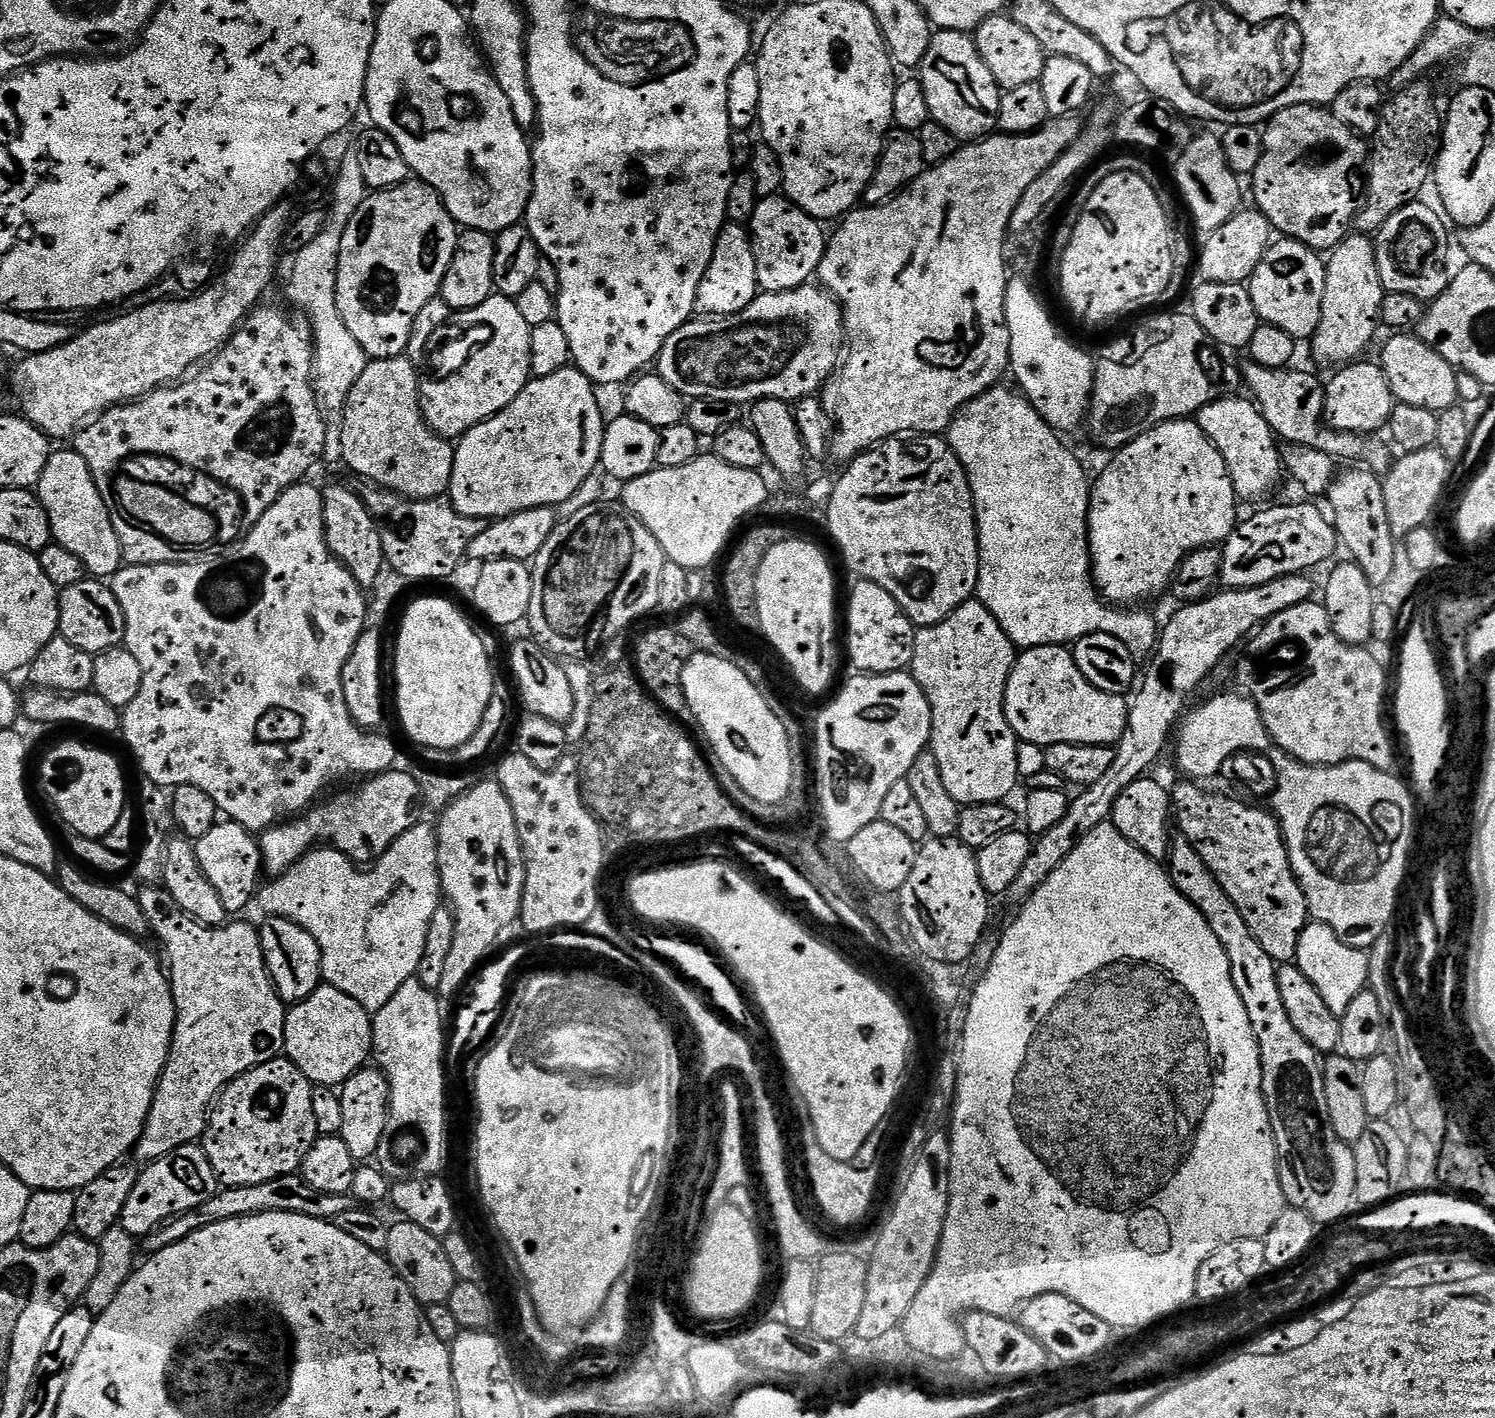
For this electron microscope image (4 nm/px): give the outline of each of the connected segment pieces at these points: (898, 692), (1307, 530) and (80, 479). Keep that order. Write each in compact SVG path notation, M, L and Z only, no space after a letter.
M911 671L853 677L845 682L836 700L830 701L816 720L816 796L820 799L824 828L829 838L840 846L847 845L858 830L866 830L870 822L880 819L882 801L890 786L907 777L914 758L926 751L932 738L930 702Z
M1304 502L1308 504L1280 504L1277 508L1264 508L1261 512L1256 512L1253 514L1249 520L1241 519L1234 531L1228 535L1227 540L1224 541L1221 551L1221 566L1220 566L1220 575L1219 583L1223 585L1225 589L1231 590L1234 588L1253 588L1254 586L1262 586L1266 582L1274 582L1274 578L1282 578L1283 576L1298 576L1304 573L1307 573L1308 568L1316 568L1319 564L1324 564L1332 555L1335 554L1336 548L1338 552L1338 537L1336 534L1336 525L1332 523L1331 519L1327 515L1324 516L1315 508L1315 503Z
M74 450L53 451L50 462L46 462L46 470L42 470L42 478L34 491L46 510L53 541L66 546L70 554L79 558L85 573L96 578L110 578L122 567L124 564L122 546L118 542L114 522L110 522L106 502L102 502L102 494L98 494L98 486L90 474L86 458L82 458Z

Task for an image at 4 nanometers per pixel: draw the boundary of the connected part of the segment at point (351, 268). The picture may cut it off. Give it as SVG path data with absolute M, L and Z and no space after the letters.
M409 182L400 184L396 188L373 191L364 199L362 206L358 206L354 218L350 218L350 222L342 234L342 250L338 258L338 286L336 287L336 293L338 294L338 310L342 314L342 322L346 322L346 330L350 330L350 334L354 334L354 338L358 338L362 350L366 350L366 354L371 359L394 358L407 353L414 318L417 316L418 310L422 310L422 306L426 306L426 302L430 302L430 298L440 294L442 278L446 278L446 270L454 258L457 235L458 225L453 220L452 215L444 208L444 201L429 184L423 182Z

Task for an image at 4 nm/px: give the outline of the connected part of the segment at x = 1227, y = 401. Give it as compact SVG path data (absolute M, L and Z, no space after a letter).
M1228 396L1210 402L1201 412L1196 413L1194 419L1196 425L1204 431L1206 438L1222 454L1226 462L1226 470L1230 474L1230 482L1236 491L1237 501L1244 500L1264 500L1280 484L1280 472L1282 476L1282 461L1280 458L1281 445L1278 443L1278 437L1270 430L1266 418L1262 418L1259 408L1251 399L1243 400L1240 396Z

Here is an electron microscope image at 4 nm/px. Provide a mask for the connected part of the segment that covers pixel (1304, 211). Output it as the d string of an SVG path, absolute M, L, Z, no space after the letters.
M1296 104L1282 110L1267 121L1263 133L1264 153L1250 177L1252 192L1256 195L1255 207L1281 237L1302 242L1321 254L1338 247L1349 235L1350 225L1362 207L1369 145L1354 130L1342 126L1327 107L1315 104Z

